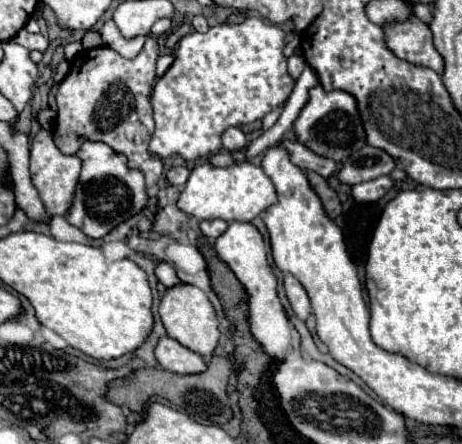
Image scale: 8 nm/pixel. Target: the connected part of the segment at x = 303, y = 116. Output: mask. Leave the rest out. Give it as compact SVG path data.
M316 85L308 91L308 101L302 107L300 115L296 117L296 121L292 125L292 133L296 135L296 139L300 143L304 143L304 147L314 151L316 155L328 157L328 159L338 161L338 163L366 145L364 143L366 137L364 137L362 121L360 121L358 111L356 111L354 97L344 93L344 91L326 93L320 85Z

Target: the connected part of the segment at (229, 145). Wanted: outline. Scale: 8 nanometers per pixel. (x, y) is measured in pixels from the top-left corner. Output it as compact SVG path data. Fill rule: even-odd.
M228 127L222 133L222 145L226 151L236 151L236 149L244 149L246 147L246 137L242 133L240 127Z

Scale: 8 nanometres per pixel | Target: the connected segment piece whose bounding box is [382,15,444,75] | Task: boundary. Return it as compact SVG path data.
M410 15L406 21L386 23L382 25L382 29L388 49L398 59L434 69L438 75L444 73L444 59L432 43L432 31L416 15Z

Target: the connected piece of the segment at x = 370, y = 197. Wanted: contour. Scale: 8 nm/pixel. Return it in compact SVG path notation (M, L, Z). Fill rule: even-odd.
M376 177L368 183L358 183L352 187L352 197L360 203L374 203L380 197L384 197L384 193L392 187L392 179L390 177Z

